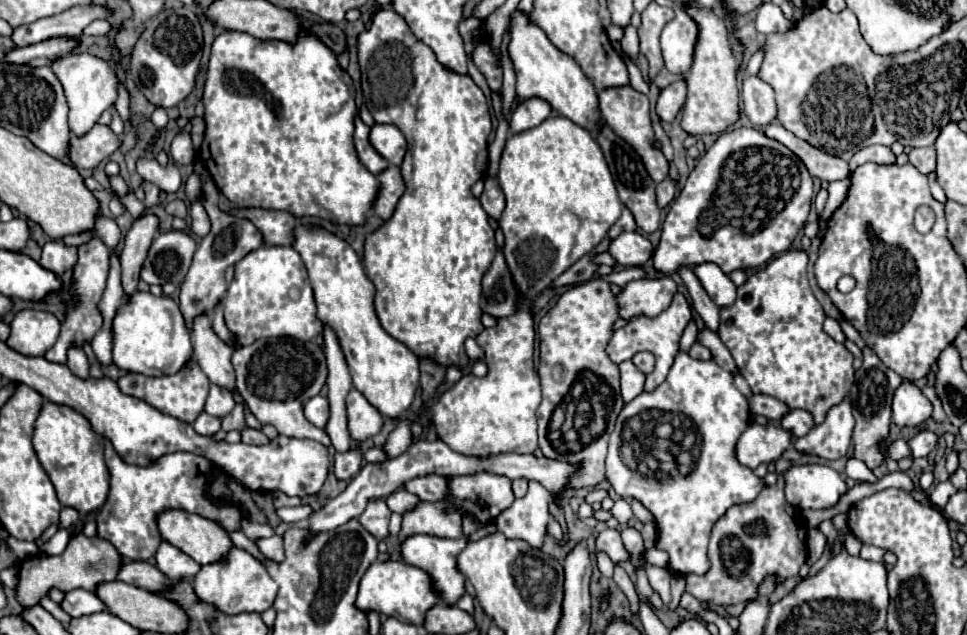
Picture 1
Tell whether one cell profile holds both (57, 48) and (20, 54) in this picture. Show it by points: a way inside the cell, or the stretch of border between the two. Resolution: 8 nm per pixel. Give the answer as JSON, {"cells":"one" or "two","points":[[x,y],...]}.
{"cells":"one","points":[[38,52]]}

